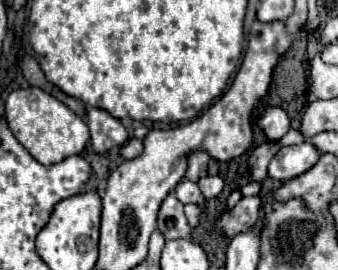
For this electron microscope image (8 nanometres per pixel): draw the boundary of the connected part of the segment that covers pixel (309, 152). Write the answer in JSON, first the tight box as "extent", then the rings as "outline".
{"extent":[267,141,321,181],"outline":[[[305,141],[301,145],[281,147],[279,153],[271,159],[267,167],[267,175],[275,181],[289,181],[307,169],[311,169],[319,161],[321,153],[315,149],[311,141]]]}

